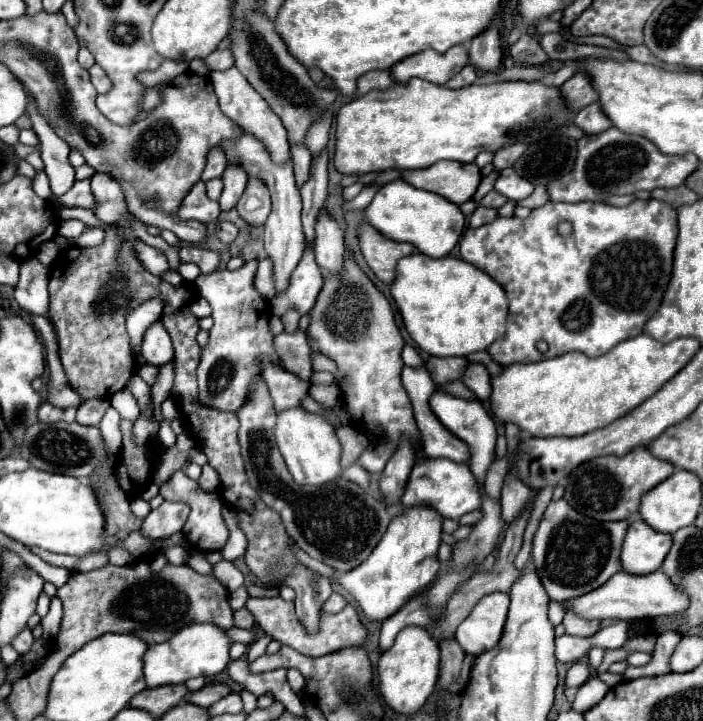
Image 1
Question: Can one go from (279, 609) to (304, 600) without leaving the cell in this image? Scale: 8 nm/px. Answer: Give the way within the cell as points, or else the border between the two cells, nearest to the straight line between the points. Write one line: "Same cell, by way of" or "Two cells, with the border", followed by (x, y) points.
Two cells, with the border (294, 601), (296, 615), (299, 617), (300, 623), (302, 623), (302, 625), (309, 632), (312, 633), (318, 631), (319, 612), (322, 610)

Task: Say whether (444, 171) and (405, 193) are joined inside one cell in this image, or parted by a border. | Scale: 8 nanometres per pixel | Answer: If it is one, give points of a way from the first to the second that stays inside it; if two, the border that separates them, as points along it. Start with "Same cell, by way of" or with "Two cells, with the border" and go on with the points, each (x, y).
Two cells, with the border (400, 177), (415, 188), (439, 194), (444, 199), (450, 200), (453, 204), (459, 206)

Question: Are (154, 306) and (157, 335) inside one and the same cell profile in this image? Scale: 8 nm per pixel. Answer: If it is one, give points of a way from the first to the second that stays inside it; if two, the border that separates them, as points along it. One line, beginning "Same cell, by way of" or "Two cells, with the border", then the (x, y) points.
Two cells, with the border (146, 363), (143, 356), (141, 356), (143, 336), (145, 335), (147, 328), (149, 328), (151, 324), (160, 321)

